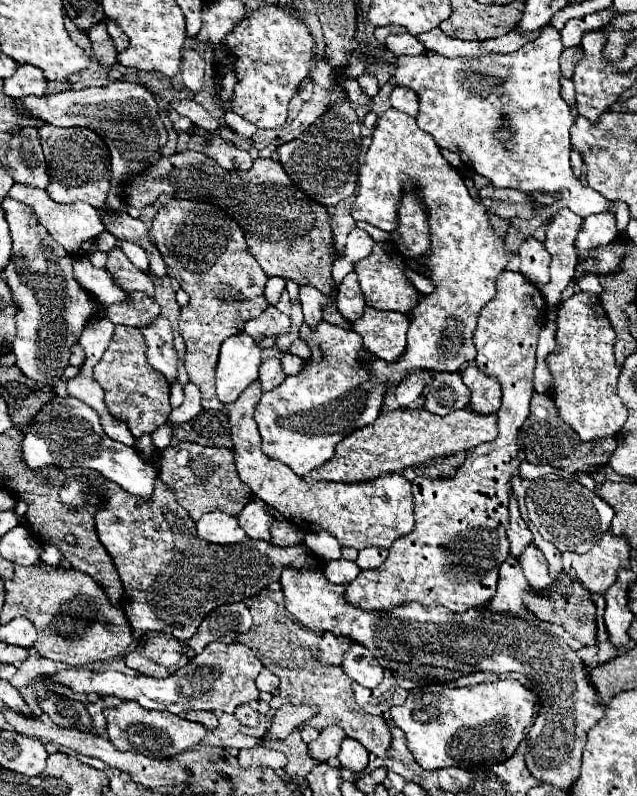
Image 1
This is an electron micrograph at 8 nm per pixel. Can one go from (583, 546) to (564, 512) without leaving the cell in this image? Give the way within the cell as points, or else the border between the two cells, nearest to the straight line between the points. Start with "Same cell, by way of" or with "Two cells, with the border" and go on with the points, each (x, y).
Same cell, by way of (590, 541)

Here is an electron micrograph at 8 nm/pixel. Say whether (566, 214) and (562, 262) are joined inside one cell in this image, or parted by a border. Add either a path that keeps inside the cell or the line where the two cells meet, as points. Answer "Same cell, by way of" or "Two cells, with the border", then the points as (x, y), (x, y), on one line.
Same cell, by way of (571, 237), (564, 248)

